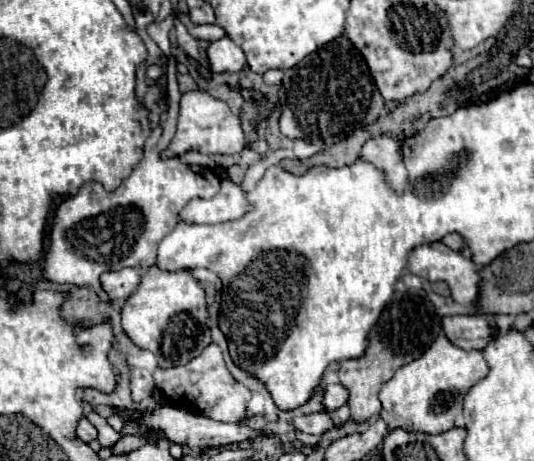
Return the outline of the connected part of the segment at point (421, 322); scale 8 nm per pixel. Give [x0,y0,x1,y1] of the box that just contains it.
[340,293,442,421]

